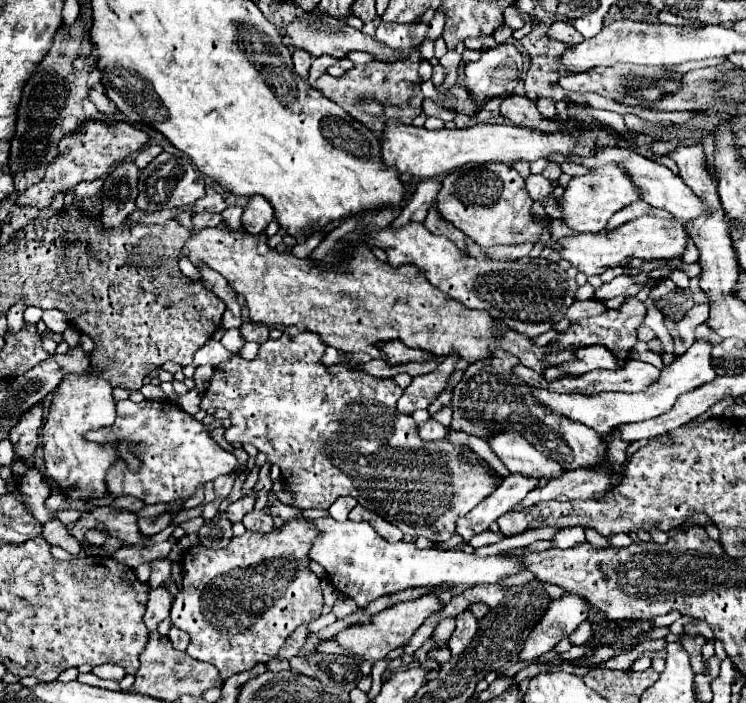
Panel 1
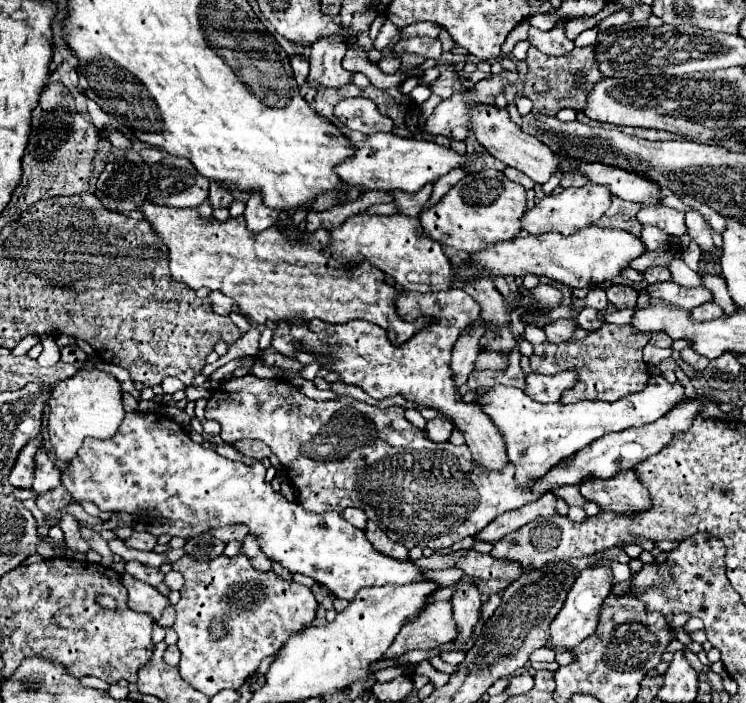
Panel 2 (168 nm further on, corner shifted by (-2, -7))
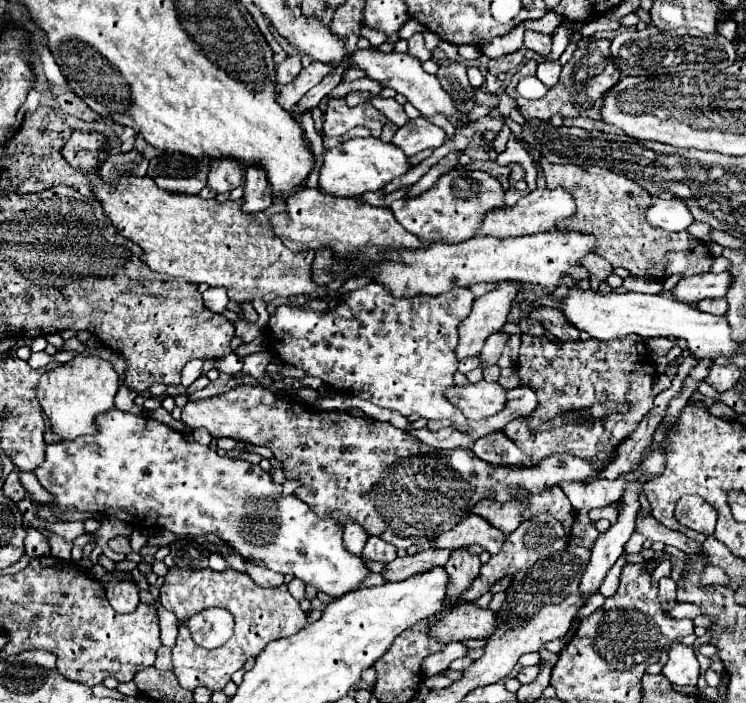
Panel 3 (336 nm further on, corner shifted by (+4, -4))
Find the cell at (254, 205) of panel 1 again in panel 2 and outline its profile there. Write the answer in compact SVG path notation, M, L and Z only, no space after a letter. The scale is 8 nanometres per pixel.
M254 190L246 202L244 218L246 218L248 230L258 234L258 232L262 232L262 230L266 230L278 222L278 210L264 206L262 194L258 190Z

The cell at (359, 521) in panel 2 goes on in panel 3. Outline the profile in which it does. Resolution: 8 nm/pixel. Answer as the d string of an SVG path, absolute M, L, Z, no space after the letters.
M348 519L346 527L344 527L344 545L346 545L346 549L350 553L360 555L366 539L368 539L368 535L366 535L364 527L358 527L358 523L354 523L354 519Z

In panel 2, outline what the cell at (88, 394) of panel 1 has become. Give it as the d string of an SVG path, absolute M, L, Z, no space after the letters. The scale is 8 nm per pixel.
M78 370L72 378L58 382L50 392L48 408L48 434L60 462L74 458L86 436L112 438L126 414L118 380L102 370Z

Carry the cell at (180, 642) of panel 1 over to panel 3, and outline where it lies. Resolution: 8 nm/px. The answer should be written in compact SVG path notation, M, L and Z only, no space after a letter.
M160 647L158 649L158 657L156 657L156 663L154 663L154 667L156 669L162 669L162 671L166 671L166 669L172 669L172 659L170 659L170 647Z

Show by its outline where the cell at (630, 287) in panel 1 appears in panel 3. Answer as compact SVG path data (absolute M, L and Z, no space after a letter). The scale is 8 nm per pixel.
M702 273L694 277L684 277L680 279L674 289L670 291L674 299L686 301L686 303L698 303L708 297L724 297L730 287L730 273Z

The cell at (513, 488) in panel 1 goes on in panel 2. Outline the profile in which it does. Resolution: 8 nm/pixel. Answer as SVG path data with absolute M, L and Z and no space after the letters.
M650 376L644 392L628 394L616 402L576 402L568 406L556 402L540 406L540 402L532 402L520 388L494 386L478 398L478 404L502 434L508 460L516 466L516 478L524 482L528 474L544 474L544 470L550 470L556 462L572 456L576 450L582 450L608 432L656 422L656 418L662 418L668 410L672 410L682 394L684 388L680 382L668 384L662 376Z

